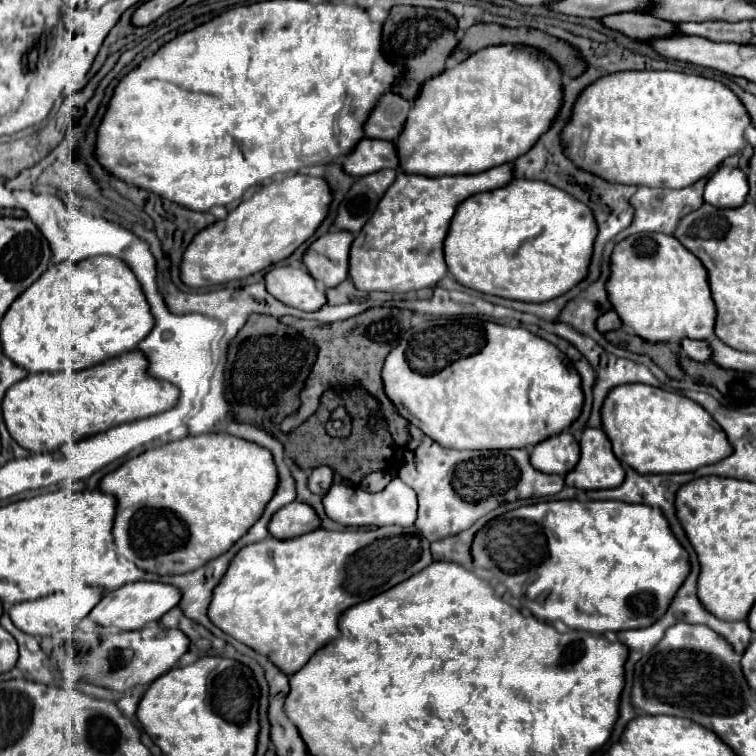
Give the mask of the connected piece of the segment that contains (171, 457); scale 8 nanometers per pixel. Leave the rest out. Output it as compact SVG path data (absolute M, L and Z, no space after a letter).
M199 434L183 440L169 442L159 448L145 450L143 454L129 458L115 472L109 472L99 490L117 498L115 516L115 544L119 554L131 560L137 568L157 574L185 574L201 568L215 556L221 556L231 548L247 530L259 520L263 508L275 496L279 474L267 448L253 444L231 434Z

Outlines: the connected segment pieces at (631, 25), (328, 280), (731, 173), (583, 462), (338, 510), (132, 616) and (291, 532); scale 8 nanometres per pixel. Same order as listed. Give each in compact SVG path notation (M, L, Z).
M623 12L623 14L605 16L605 18L601 18L601 22L607 28L617 30L617 32L621 32L629 38L637 38L637 40L653 40L653 38L661 38L661 36L679 34L679 28L675 28L675 22L659 20L657 16L651 16L651 14Z
M327 232L319 236L303 254L309 274L323 286L339 286L349 276L349 248L353 244L351 232Z
M721 166L707 182L703 200L715 208L739 208L749 192L747 176L733 166Z
M585 428L581 436L581 458L567 474L565 484L583 490L617 488L625 480L625 470L611 450L607 434L599 428Z
M393 478L389 486L377 494L345 484L333 484L323 496L323 506L327 516L343 526L413 526L417 520L417 496L407 484L401 482L401 478Z
M131 582L113 592L107 592L101 602L91 610L89 618L103 628L121 628L121 630L139 630L147 622L159 620L165 612L179 604L179 588L163 582Z
M303 502L287 504L269 522L269 532L277 540L295 538L295 536L313 532L317 528L321 528L321 518L309 504L303 504Z

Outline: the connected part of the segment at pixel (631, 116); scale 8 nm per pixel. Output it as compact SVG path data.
M617 72L593 82L579 96L571 122L563 130L569 160L607 182L653 188L687 188L711 176L729 156L747 148L745 130L751 126L743 102L721 82L683 72Z

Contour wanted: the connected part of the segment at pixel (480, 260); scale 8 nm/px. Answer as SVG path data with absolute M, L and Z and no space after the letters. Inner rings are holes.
M515 178L503 188L473 194L459 204L443 250L449 274L459 284L483 294L541 304L563 296L587 278L593 244L591 208L551 184Z

